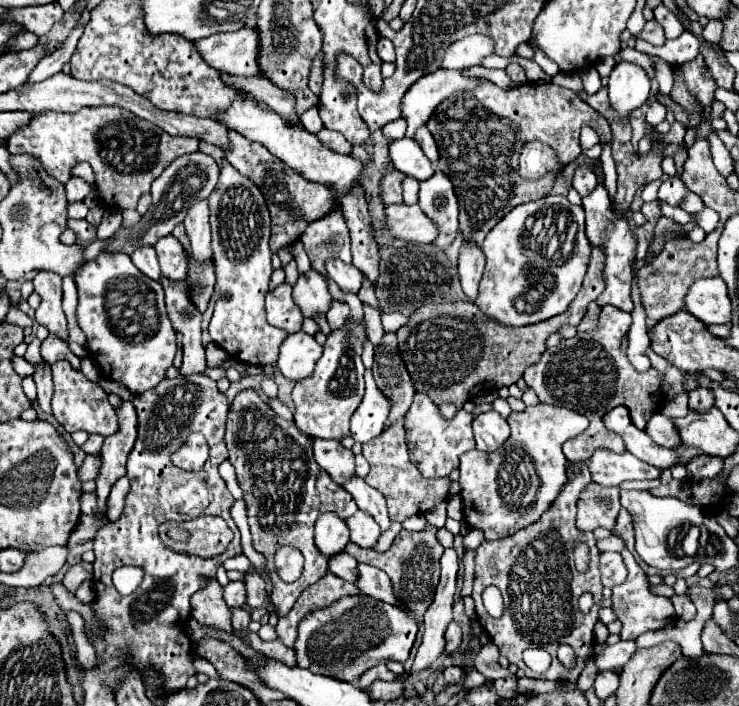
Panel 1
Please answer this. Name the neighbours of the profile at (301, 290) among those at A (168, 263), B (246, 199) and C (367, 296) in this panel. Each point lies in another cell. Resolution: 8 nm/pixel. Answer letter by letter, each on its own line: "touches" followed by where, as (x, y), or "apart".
A: apart
B: apart
C: apart

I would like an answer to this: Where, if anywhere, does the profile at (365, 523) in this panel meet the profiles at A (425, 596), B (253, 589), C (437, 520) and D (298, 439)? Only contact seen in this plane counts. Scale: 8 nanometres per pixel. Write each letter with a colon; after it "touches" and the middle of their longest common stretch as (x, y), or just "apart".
A: touches (360, 546)
B: apart
C: apart
D: touches (351, 515)

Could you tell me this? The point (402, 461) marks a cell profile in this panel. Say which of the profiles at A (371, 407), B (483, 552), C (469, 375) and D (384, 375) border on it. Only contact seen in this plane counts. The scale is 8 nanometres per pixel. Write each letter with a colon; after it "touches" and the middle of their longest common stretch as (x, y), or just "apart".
A: touches (376, 436)
B: apart
C: apart
D: touches (394, 420)

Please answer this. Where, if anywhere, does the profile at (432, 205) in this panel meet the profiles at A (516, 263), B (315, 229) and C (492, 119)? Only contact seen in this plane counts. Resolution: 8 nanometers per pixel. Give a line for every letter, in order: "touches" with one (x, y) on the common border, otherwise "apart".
A: apart
B: apart
C: touches (448, 179)

